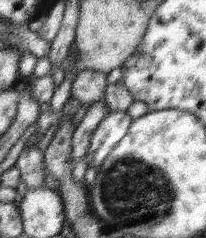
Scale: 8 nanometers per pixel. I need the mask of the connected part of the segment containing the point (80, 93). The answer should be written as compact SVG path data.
M83 68L73 80L70 94L81 104L93 104L103 99L108 85L107 74Z

